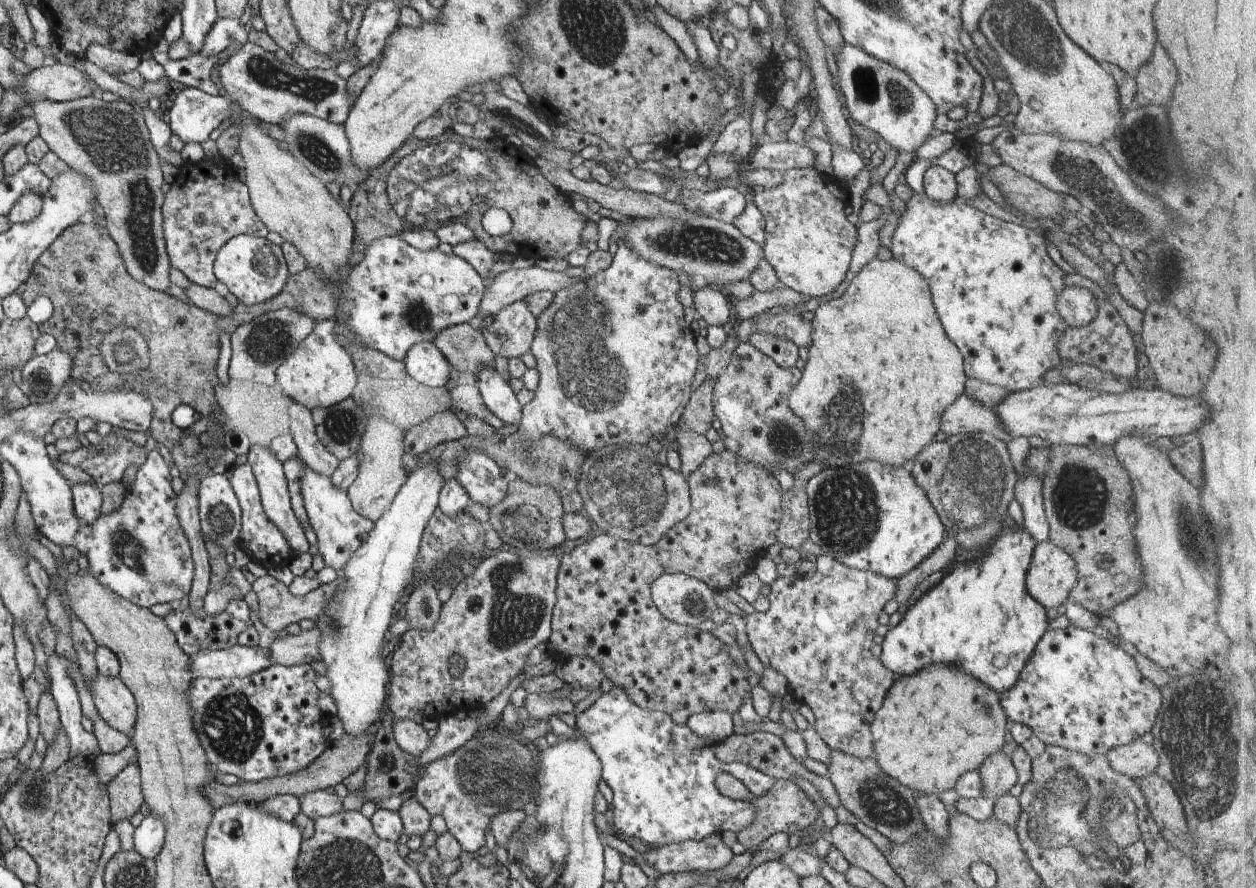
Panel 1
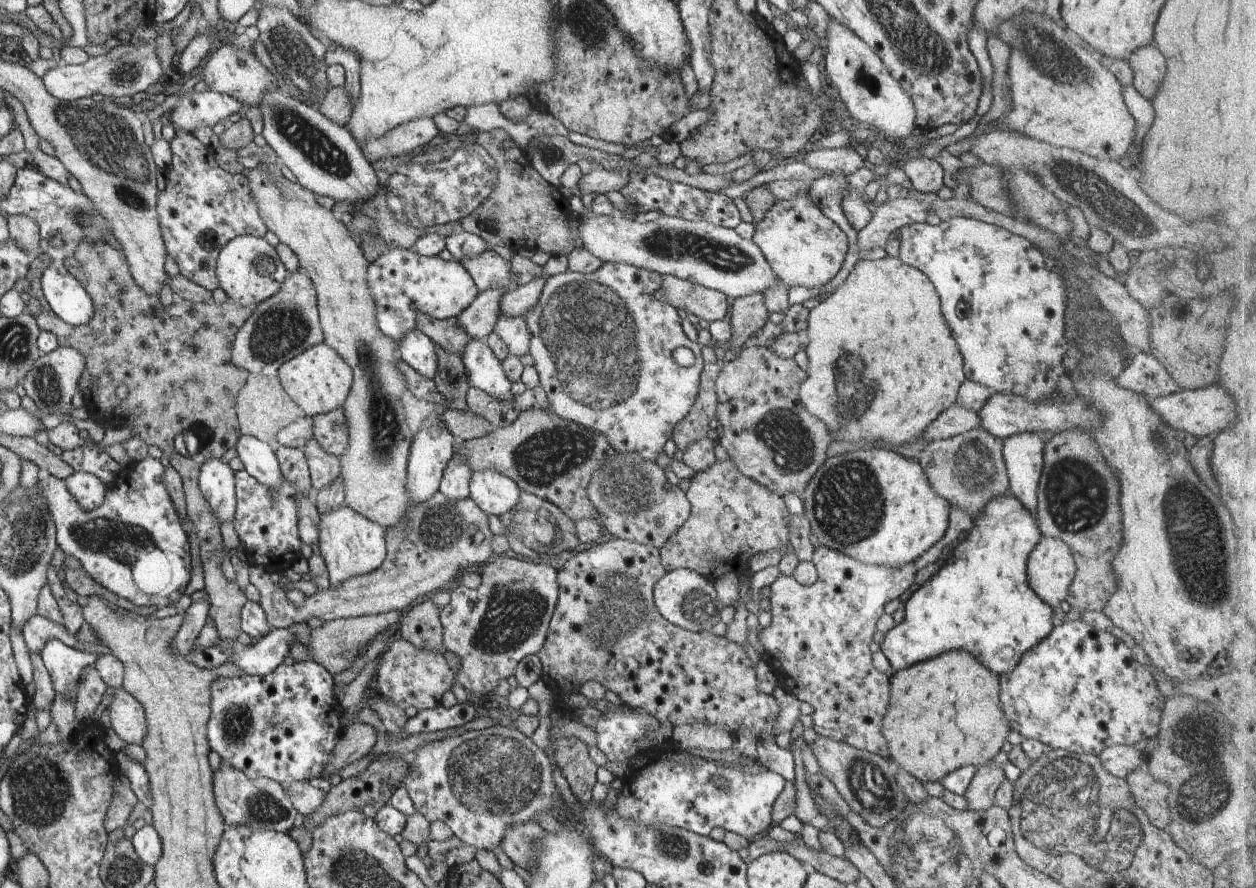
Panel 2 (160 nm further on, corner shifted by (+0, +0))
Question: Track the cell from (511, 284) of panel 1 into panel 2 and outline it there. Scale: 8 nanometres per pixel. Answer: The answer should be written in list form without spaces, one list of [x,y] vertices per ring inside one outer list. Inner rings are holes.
[[[489,290],[479,293],[476,300],[455,316],[457,325],[464,329],[472,339],[486,338],[494,332],[499,319],[500,299],[508,291]]]

